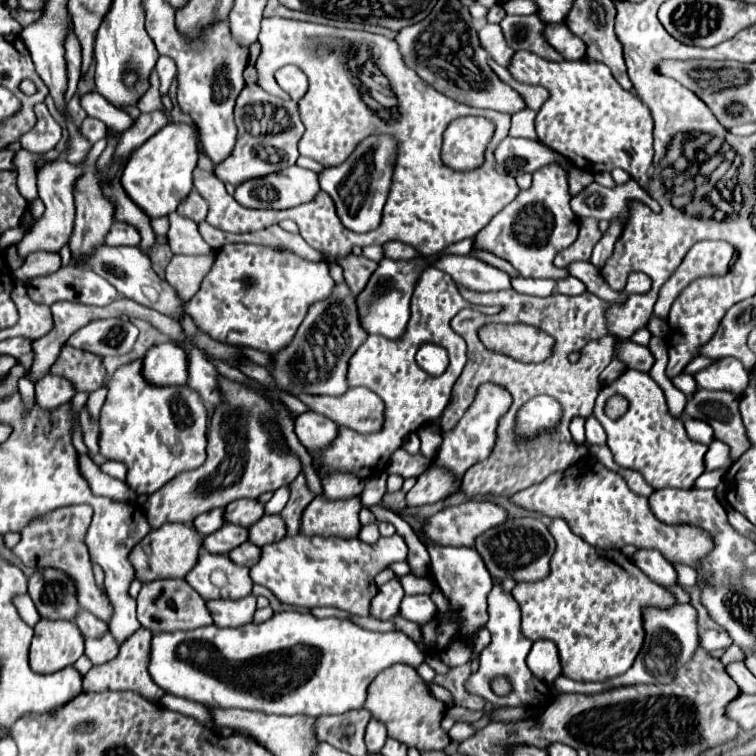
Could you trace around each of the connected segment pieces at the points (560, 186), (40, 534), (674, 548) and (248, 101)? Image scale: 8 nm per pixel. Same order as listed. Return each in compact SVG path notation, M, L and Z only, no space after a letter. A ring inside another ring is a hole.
M547 164L532 174L529 190L517 194L517 200L507 204L489 226L485 226L485 236L489 234L489 244L493 244L489 252L507 260L521 276L525 278L565 278L567 272L563 268L553 266L553 256L547 256L547 250L559 252L577 240L577 216L569 206L569 190L565 188L565 170L559 164Z
M65 506L65 508L57 508L53 512L47 512L39 518L33 518L25 528L19 530L21 540L15 548L11 548L11 552L15 556L19 556L23 566L55 568L55 570L65 572L75 584L79 606L83 610L89 610L91 614L99 616L101 620L109 622L111 614L113 614L113 606L95 584L93 568L89 564L89 554L87 554L87 548L83 542L85 532L89 528L91 514L93 514L93 510L89 506Z
M593 456L585 458L579 466L575 464L567 472L545 478L533 488L525 488L525 492L517 492L511 500L527 510L537 510L551 518L563 518L573 534L595 548L619 550L625 544L633 544L635 548L655 548L671 562L681 562L691 568L697 566L697 558L707 556L707 550L713 548L709 534L703 534L697 528L669 528L667 524L661 524L653 512L649 512L647 498L631 492L621 476L609 472Z
M247 84L235 104L235 124L237 124L239 134L237 134L237 144L233 148L233 154L229 156L229 160L215 166L215 176L219 180L239 186L247 180L263 178L273 172L281 172L283 168L289 168L297 162L297 158L299 158L297 144L305 132L305 126L301 122L295 100L285 102L281 98L267 94L257 84ZM249 120L257 120L259 128L257 130L247 128ZM283 158L295 158L295 160L283 160Z

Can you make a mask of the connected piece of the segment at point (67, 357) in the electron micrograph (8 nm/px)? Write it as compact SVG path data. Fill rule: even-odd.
M65 344L57 362L51 366L51 374L61 374L71 380L77 392L93 392L105 382L105 368L99 356L75 350Z

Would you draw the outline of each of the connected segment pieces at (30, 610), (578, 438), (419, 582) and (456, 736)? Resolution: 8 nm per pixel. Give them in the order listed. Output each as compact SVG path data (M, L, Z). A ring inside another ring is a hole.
M29 594L15 596L15 598L13 598L13 604L15 604L15 608L17 608L17 612L19 612L19 616L21 616L21 620L23 620L25 624L35 626L35 624L41 620L41 616L39 616L33 600L29 598Z
M581 418L573 420L573 424L571 424L571 436L573 436L575 444L581 444L581 446L585 444L585 446L589 446L587 440L585 440L585 420L581 420Z
M415 574L403 576L401 584L403 584L405 594L409 594L409 596L411 594L431 594L437 588L431 578L421 578L421 576L415 576Z
M455 722L455 726L449 730L449 734L451 734L451 738L453 740L457 740L457 742L463 742L465 738L469 738L469 736L473 736L475 734L475 728L471 726L471 724L467 724L467 722Z

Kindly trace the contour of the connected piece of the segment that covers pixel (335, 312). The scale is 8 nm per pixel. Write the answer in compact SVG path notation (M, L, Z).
M345 282L335 284L329 298L309 306L291 344L275 356L277 386L291 396L341 396L347 392L347 366L353 352L365 342L369 334L361 326L355 294Z

